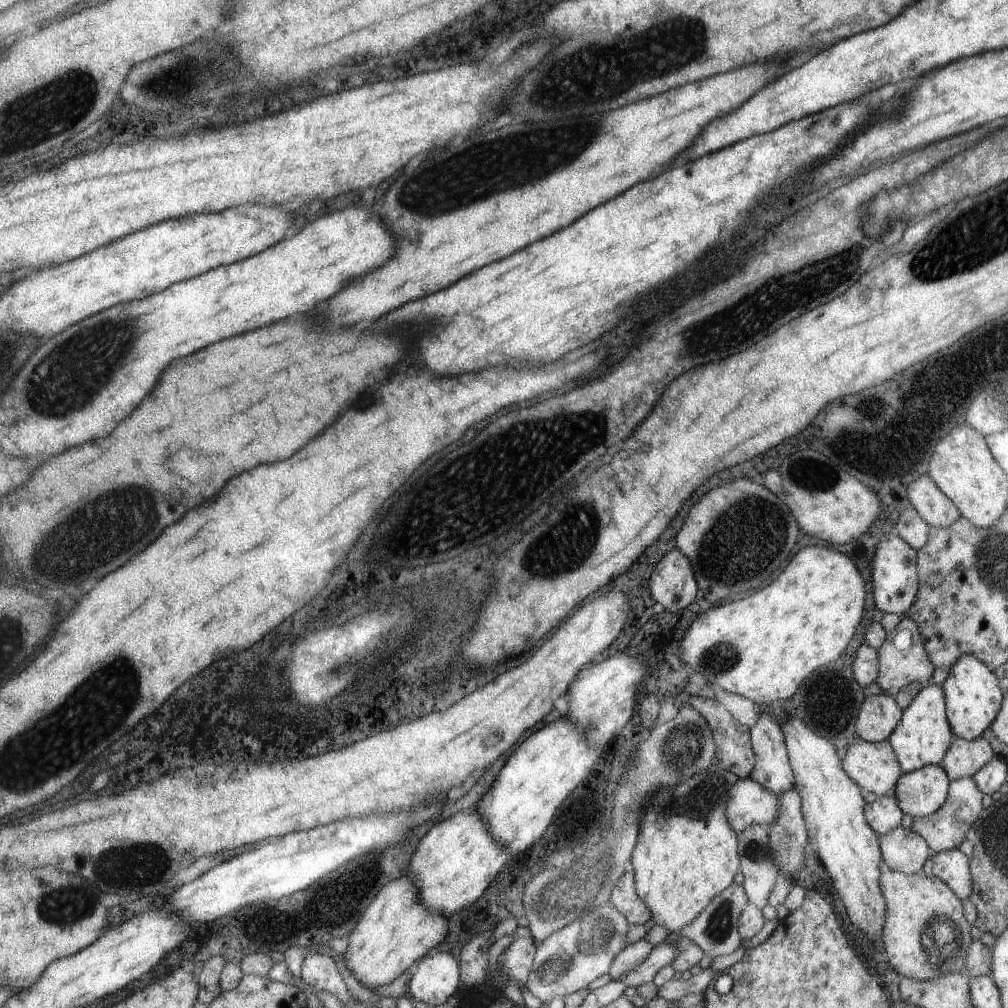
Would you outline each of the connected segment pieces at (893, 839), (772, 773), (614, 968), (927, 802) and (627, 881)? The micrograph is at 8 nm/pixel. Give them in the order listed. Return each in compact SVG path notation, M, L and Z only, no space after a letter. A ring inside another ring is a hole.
M901 825L881 835L880 847L887 868L905 874L921 872L931 855L925 839Z
M761 713L750 729L756 768L748 777L767 792L780 795L793 786L794 774L779 722L768 713Z
M641 939L627 945L612 962L609 975L613 981L623 981L626 975L641 966L653 952L651 942Z
M925 765L920 769L902 773L895 784L895 799L900 811L911 817L930 815L944 804L951 779L944 767Z
M629 870L616 884L610 902L624 912L631 926L639 926L652 919L651 909L643 902L636 889L636 872Z

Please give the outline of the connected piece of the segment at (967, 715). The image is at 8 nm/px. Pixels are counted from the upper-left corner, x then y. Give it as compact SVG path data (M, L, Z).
M961 655L959 660L949 667L948 675L940 687L944 690L948 725L954 738L973 740L996 718L1001 704L1001 690L997 686L997 678L991 670L987 670L985 663L973 655Z

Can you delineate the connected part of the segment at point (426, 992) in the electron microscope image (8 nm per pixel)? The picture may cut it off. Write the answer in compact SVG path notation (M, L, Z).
M439 952L423 958L415 969L411 978L408 992L414 1000L422 1000L431 1006L438 1007L444 1005L460 988L462 970L460 960L448 952Z

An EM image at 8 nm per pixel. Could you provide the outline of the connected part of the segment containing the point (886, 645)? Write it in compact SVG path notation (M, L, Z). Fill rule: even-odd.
M907 616L901 617L897 625L886 635L884 643L877 649L877 662L875 682L877 686L880 686L883 693L893 697L910 682L917 681L926 685L929 684L934 668L928 660L927 652L924 650L924 643L921 642L920 631L916 622L913 622ZM905 628L910 632L910 645L903 650L897 650L893 647L891 640L897 632L905 630Z

